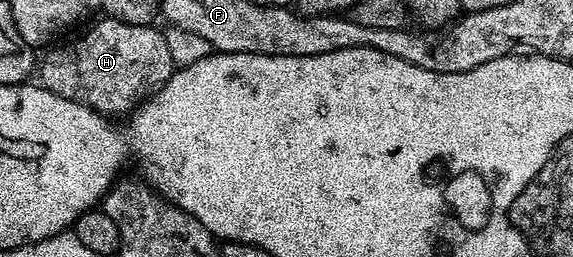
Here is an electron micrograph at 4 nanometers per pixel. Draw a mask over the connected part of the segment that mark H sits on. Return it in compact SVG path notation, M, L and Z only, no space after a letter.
M102 16L97 19L98 23L95 24L94 27L91 28L90 31L87 32L86 35L83 36L79 42L74 42L71 46L58 46L55 50L47 49L45 53L46 55L41 55L40 65L37 67L36 74L39 78L41 85L45 86L46 89L51 90L52 92L56 92L56 96L64 96L68 100L72 100L73 102L79 102L80 104L84 104L88 108L92 108L96 111L97 114L105 114L107 116L118 116L114 114L122 114L121 116L126 116L131 113L139 104L146 101L147 98L150 97L154 91L158 90L171 78L176 69L174 65L174 61L172 60L172 55L168 49L168 40L166 39L165 33L160 29L157 30L157 25L145 25L141 26L140 24L128 24L122 23L118 19L109 18L107 16Z

